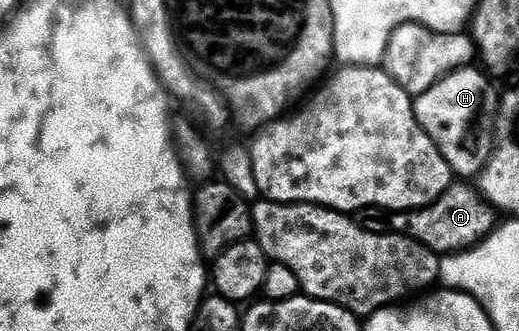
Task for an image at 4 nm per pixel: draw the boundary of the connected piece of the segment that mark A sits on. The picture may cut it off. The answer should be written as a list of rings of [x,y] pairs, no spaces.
[[[456,182],[448,189],[442,198],[431,204],[429,208],[417,208],[415,212],[389,212],[387,208],[366,208],[359,213],[358,222],[362,230],[370,230],[374,234],[392,232],[396,236],[408,236],[411,240],[422,242],[430,250],[437,254],[451,254],[453,252],[463,252],[464,249],[472,247],[473,244],[480,243],[484,237],[489,236],[498,224],[498,213],[475,187],[467,188],[467,183]]]

